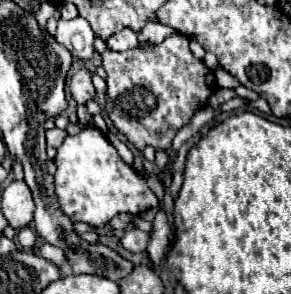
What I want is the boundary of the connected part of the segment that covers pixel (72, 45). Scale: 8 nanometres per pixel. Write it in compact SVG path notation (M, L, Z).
M76 17L72 21L58 19L58 29L56 35L58 43L62 43L74 57L78 59L92 59L94 57L94 31L90 23L82 17Z

